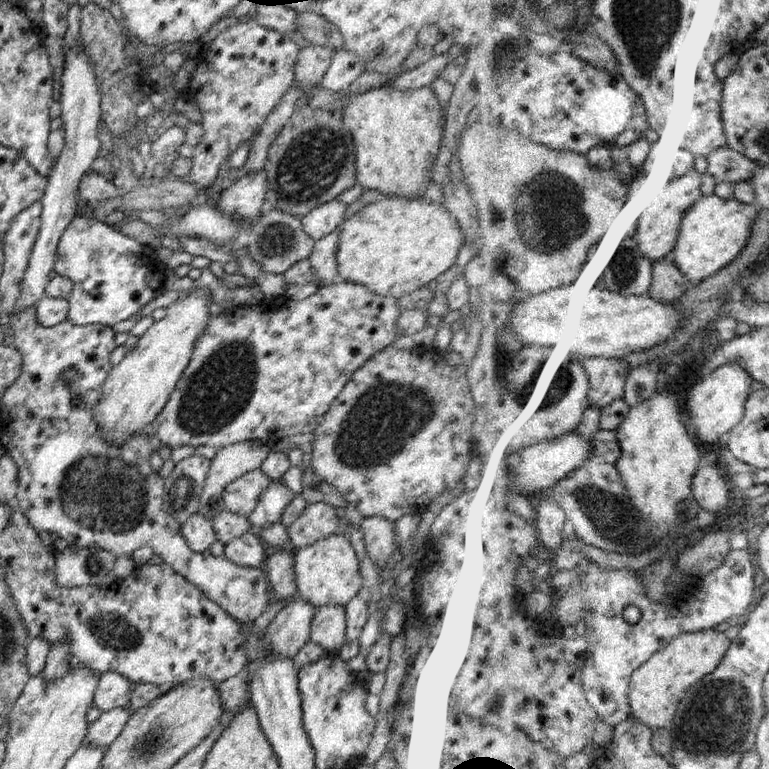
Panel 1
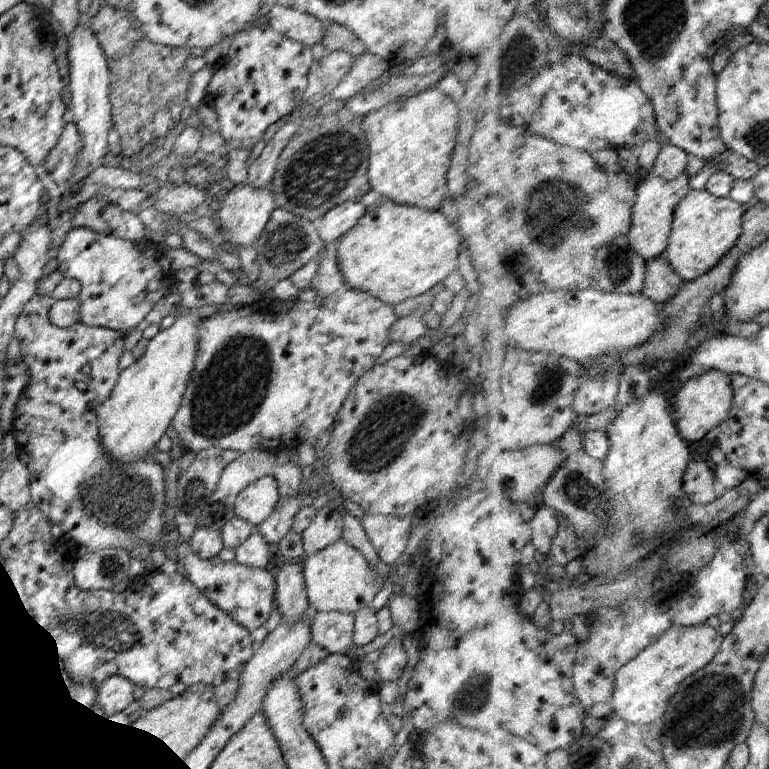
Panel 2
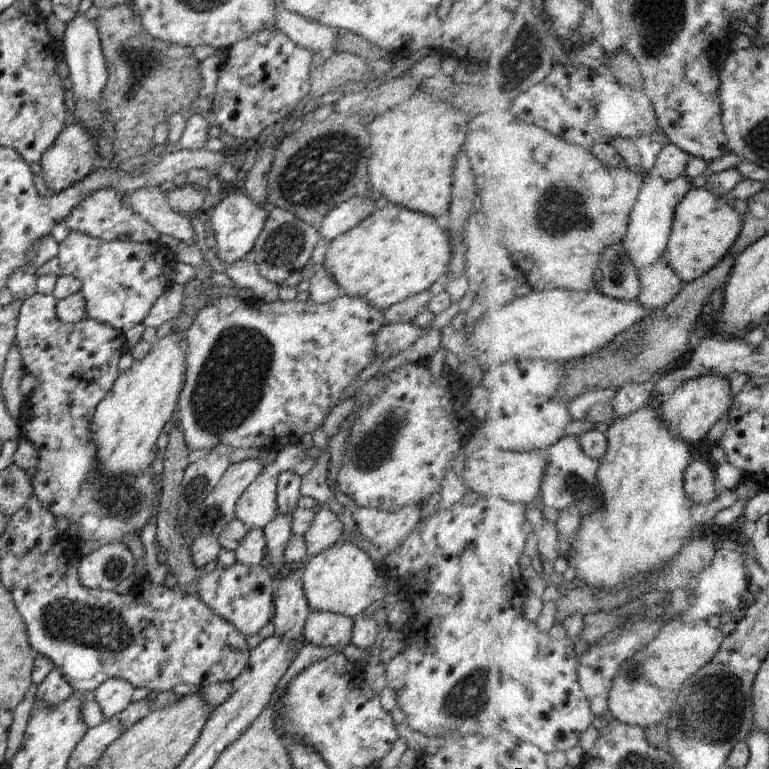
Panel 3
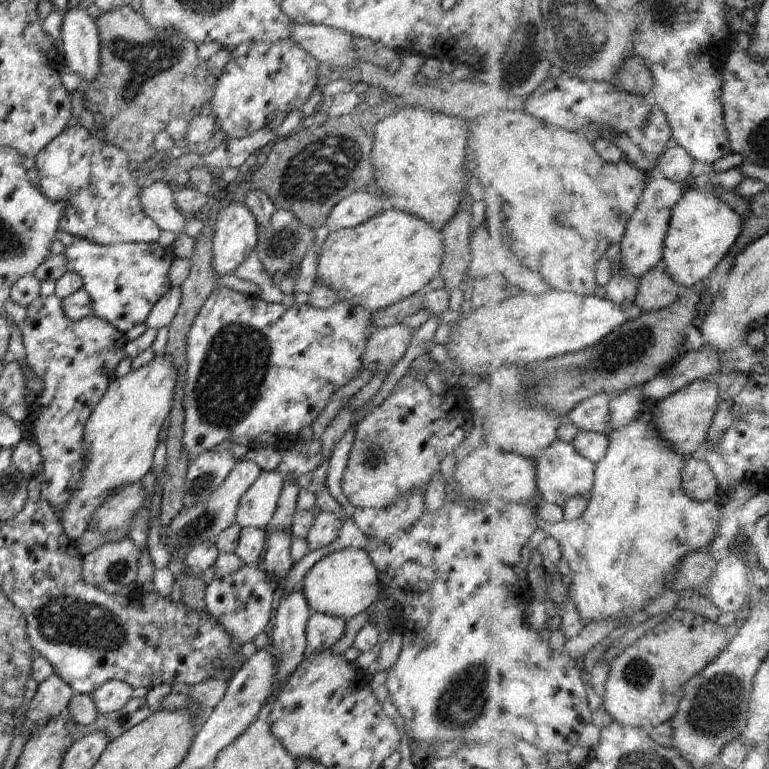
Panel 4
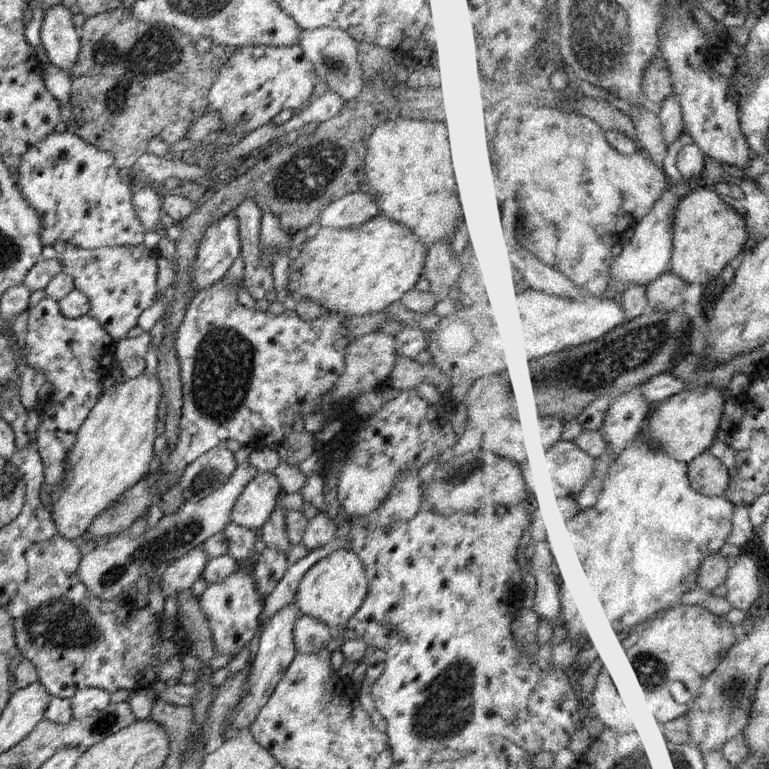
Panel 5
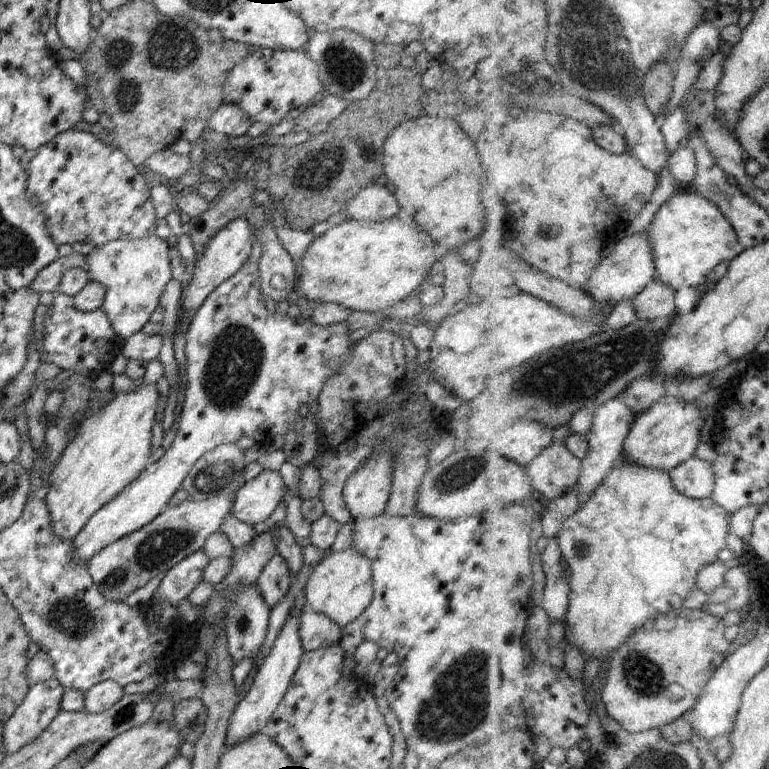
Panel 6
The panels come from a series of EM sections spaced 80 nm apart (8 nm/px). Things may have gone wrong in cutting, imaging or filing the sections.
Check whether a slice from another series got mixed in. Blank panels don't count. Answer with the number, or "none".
none

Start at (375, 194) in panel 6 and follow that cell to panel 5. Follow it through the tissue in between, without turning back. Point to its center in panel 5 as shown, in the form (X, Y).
(359, 208)

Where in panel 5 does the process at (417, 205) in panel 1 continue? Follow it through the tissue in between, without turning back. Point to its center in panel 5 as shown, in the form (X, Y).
(358, 272)

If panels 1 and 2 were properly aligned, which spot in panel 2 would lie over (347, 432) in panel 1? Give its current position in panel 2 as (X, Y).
(356, 435)

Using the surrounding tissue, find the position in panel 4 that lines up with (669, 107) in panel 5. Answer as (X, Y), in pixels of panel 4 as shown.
(659, 110)

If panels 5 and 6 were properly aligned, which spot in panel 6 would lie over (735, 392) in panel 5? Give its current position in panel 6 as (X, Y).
(723, 396)

